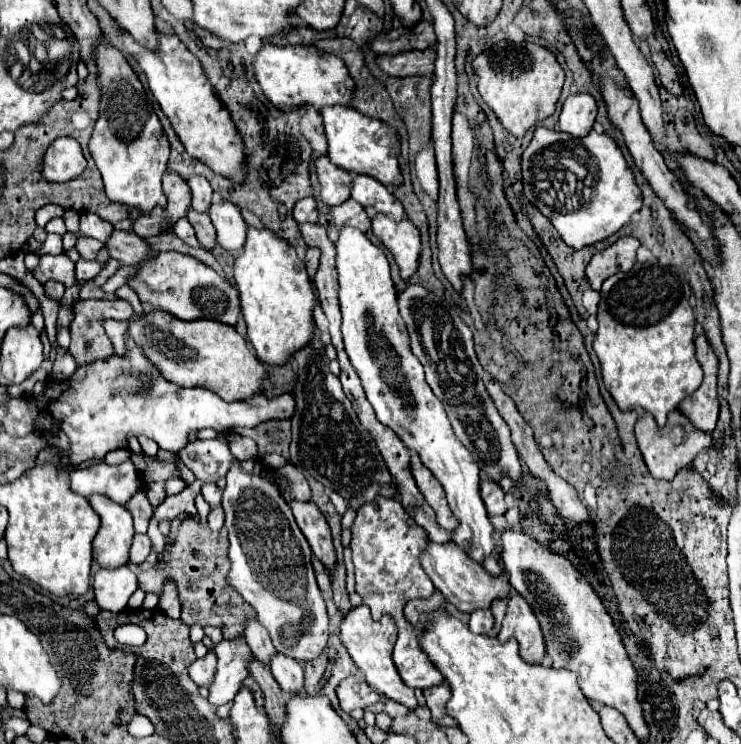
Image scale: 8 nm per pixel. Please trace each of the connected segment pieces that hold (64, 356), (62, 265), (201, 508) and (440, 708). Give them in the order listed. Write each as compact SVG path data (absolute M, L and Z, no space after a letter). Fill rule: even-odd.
M58 347L56 350L56 360L54 360L54 374L52 374L52 378L54 380L66 380L70 374L74 374L74 370L76 370L78 366L76 366L76 362L74 362L74 358L64 350L62 347Z
M42 256L40 258L40 266L34 270L34 278L38 282L48 282L48 280L56 280L62 282L66 288L76 284L76 274L74 274L74 262L66 256Z
M201 493L196 496L194 503L197 508L197 513L200 515L200 525L208 526L207 516L210 511L209 504L205 501Z
M446 682L436 684L436 686L424 690L426 706L432 712L432 720L434 720L434 724L438 724L442 728L444 726L458 726L456 720L446 714L446 702L450 700L450 694L452 694L452 690L450 690L450 686Z

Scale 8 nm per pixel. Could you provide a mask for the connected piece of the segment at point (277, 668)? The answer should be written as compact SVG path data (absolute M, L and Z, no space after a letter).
M276 654L270 664L274 680L286 694L302 694L304 690L304 668L298 660Z

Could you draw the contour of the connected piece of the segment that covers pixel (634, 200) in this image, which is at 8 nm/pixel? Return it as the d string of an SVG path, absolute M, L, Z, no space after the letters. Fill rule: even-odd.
M570 94L558 120L558 130L562 132L538 126L522 154L524 196L554 224L560 238L574 250L612 236L642 208L640 188L634 182L622 150L610 136L592 130L596 114L596 100L590 94ZM578 164L582 166L582 178L572 170Z

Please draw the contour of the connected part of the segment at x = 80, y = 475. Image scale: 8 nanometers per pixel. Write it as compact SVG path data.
M132 460L122 464L94 464L88 468L72 470L72 490L84 498L92 494L104 494L116 504L126 504L134 494L142 490L142 480L138 480L138 470Z

